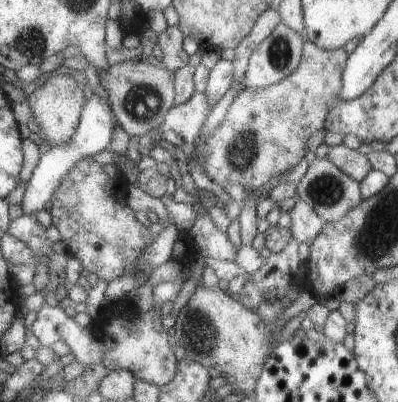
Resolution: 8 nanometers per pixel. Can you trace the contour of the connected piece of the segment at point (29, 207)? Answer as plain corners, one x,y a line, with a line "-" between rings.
92,96
86,105
86,110
82,113
77,133
70,139
70,142
62,146
54,146
46,154
41,155
26,185
25,197
20,203
25,210
24,214
32,215
48,208
56,191
62,186
70,171
73,171
78,166
78,163
102,150
108,149
110,141
112,141
114,125
121,126
117,121
110,99
106,101
106,99

